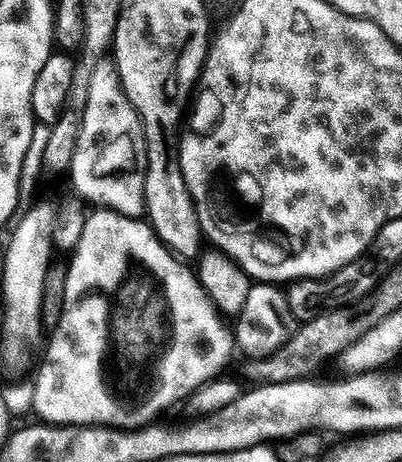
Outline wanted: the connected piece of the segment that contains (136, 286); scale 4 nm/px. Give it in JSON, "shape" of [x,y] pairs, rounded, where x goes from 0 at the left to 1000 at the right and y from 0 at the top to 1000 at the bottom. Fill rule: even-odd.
{"shape":[[[239,450],[221,457],[211,472],[201,513],[194,515],[189,535],[174,545],[179,565],[164,571],[164,628],[154,654],[154,680],[144,688],[144,706],[127,712],[114,736],[114,751],[104,762],[90,805],[90,833],[80,840],[80,883],[92,892],[97,907],[112,918],[204,918],[211,922],[246,922],[251,926],[299,926],[326,931],[353,926],[381,913],[396,911],[398,900],[415,883],[428,883],[438,872],[465,868],[480,848],[490,848],[505,831],[540,820],[547,805],[567,788],[567,777],[582,764],[582,719],[575,708],[557,703],[560,686],[550,682],[512,628],[498,617],[495,595],[478,589],[465,569],[440,554],[425,537],[388,511],[378,487],[366,474],[336,468],[306,468],[301,459],[279,459],[269,450]]]}

